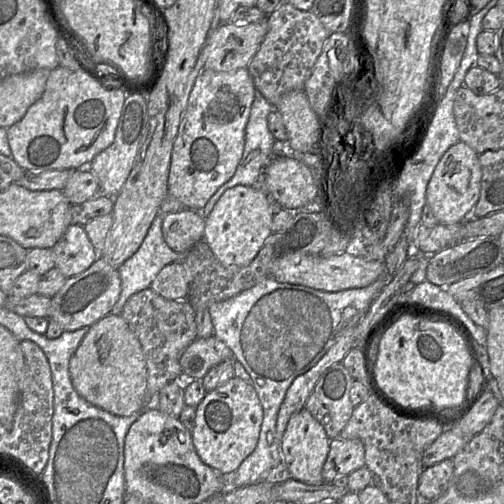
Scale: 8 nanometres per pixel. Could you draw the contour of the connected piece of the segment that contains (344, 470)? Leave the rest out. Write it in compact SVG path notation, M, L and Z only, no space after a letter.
M340 437L331 439L329 453L322 469L323 481L331 483L336 476L349 475L365 465L365 449L360 440Z

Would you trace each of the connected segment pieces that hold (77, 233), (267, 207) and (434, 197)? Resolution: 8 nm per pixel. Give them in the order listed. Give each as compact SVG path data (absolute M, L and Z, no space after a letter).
M70 224L51 248L55 267L67 278L87 270L101 255L92 245L84 226Z
M236 185L222 194L205 219L203 240L224 266L247 266L272 234L273 215L274 202L262 188Z
M459 141L440 158L426 188L426 204L438 223L460 223L470 216L480 195L482 168L478 157L479 154L470 146Z

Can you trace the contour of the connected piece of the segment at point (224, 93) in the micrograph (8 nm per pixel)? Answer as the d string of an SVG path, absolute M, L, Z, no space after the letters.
M247 68L236 72L203 70L196 78L174 140L168 176L168 193L177 198L185 208L203 208L219 187L234 175L244 152L245 128L255 98L255 90Z

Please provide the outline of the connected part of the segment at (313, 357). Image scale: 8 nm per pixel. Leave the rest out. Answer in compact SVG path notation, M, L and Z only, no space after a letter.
M385 266L385 274L381 278L379 278L378 280L370 284L369 286L366 286L364 288L346 289L338 292L326 292L326 291L316 290L298 284L280 283L277 282L273 277L269 277L264 281L258 283L254 287L244 290L232 298L229 298L221 302L213 303L209 306L209 312L213 324L214 336L219 340L221 340L222 342L224 342L231 349L234 359L238 360L246 369L246 371L251 377L251 383L258 395L258 398L263 408L263 421L261 424L257 446L255 450L243 460L243 462L240 464L237 470L231 476L225 478L227 488L248 486L248 485L255 484L261 480L264 480L265 474L270 469L283 462L283 456L281 453L281 441L277 439L277 435L276 435L276 422L277 422L277 415L280 406L284 400L288 388L290 387L290 385L292 384L292 382L296 377L306 373L325 355L325 353L329 350L329 348L335 343L337 336L339 335L342 329L354 328L358 325L358 323L361 321L361 319L367 312L372 301L375 299L375 297L378 296L382 288L391 280L393 276L394 275L386 275L386 266Z

